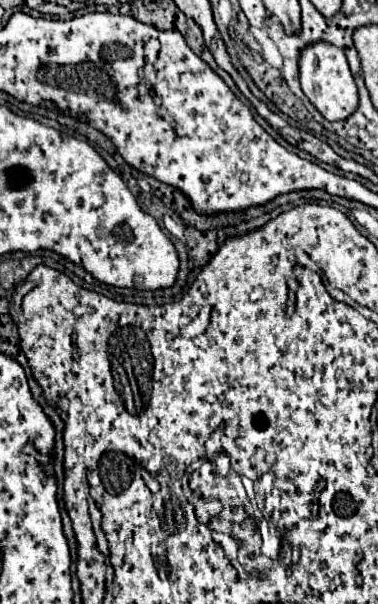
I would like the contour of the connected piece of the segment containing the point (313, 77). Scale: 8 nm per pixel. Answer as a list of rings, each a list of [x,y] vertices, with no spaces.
[[[328,41],[308,43],[300,51],[300,85],[304,95],[328,121],[342,121],[348,115],[352,115],[358,107],[358,89],[348,69],[346,55],[340,47]]]

